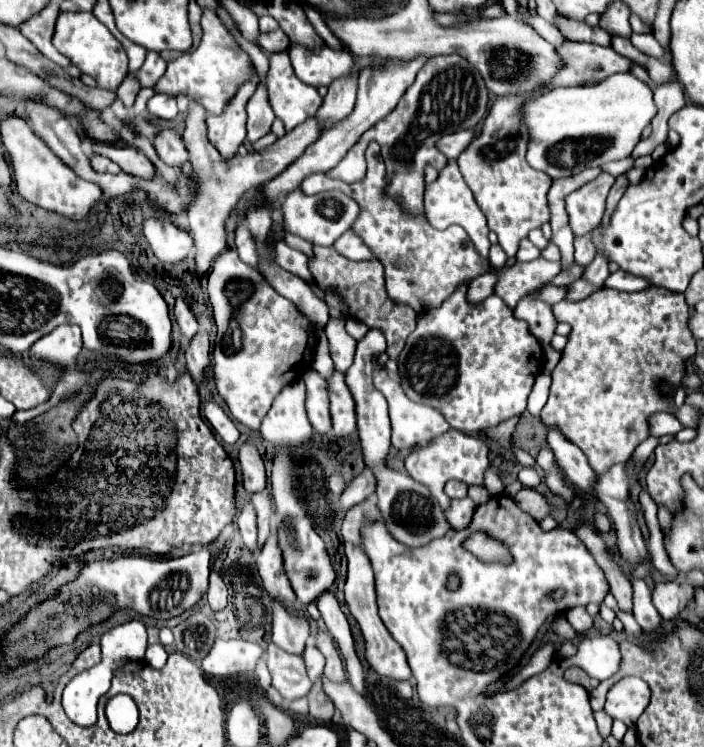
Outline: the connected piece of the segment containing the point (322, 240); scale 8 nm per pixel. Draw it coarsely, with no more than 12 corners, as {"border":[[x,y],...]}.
{"border":[[338,191],[280,205],[282,233],[330,247],[350,229],[358,205]]}

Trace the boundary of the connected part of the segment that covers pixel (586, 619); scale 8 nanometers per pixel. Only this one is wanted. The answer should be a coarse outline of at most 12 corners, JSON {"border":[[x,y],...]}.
{"border":[[578,605],[566,613],[576,633],[592,627],[592,617],[586,607]]}

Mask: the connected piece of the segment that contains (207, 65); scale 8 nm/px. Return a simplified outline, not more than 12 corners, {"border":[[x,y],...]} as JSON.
{"border":[[204,9],[198,49],[170,61],[154,89],[222,113],[250,59]]}

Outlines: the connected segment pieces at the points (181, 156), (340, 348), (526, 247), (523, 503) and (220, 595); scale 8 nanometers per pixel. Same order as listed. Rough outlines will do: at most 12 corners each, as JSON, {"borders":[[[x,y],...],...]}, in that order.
{"borders":[[[176,131],[154,137],[158,157],[170,167],[182,167],[188,151]],[[344,319],[326,325],[330,355],[340,373],[352,365],[356,341],[346,333]],[[528,239],[520,241],[518,261],[532,261],[540,255]],[[524,487],[516,503],[536,521],[552,513],[552,505],[536,489]],[[216,571],[210,575],[208,597],[212,611],[228,605],[226,583]]]}

